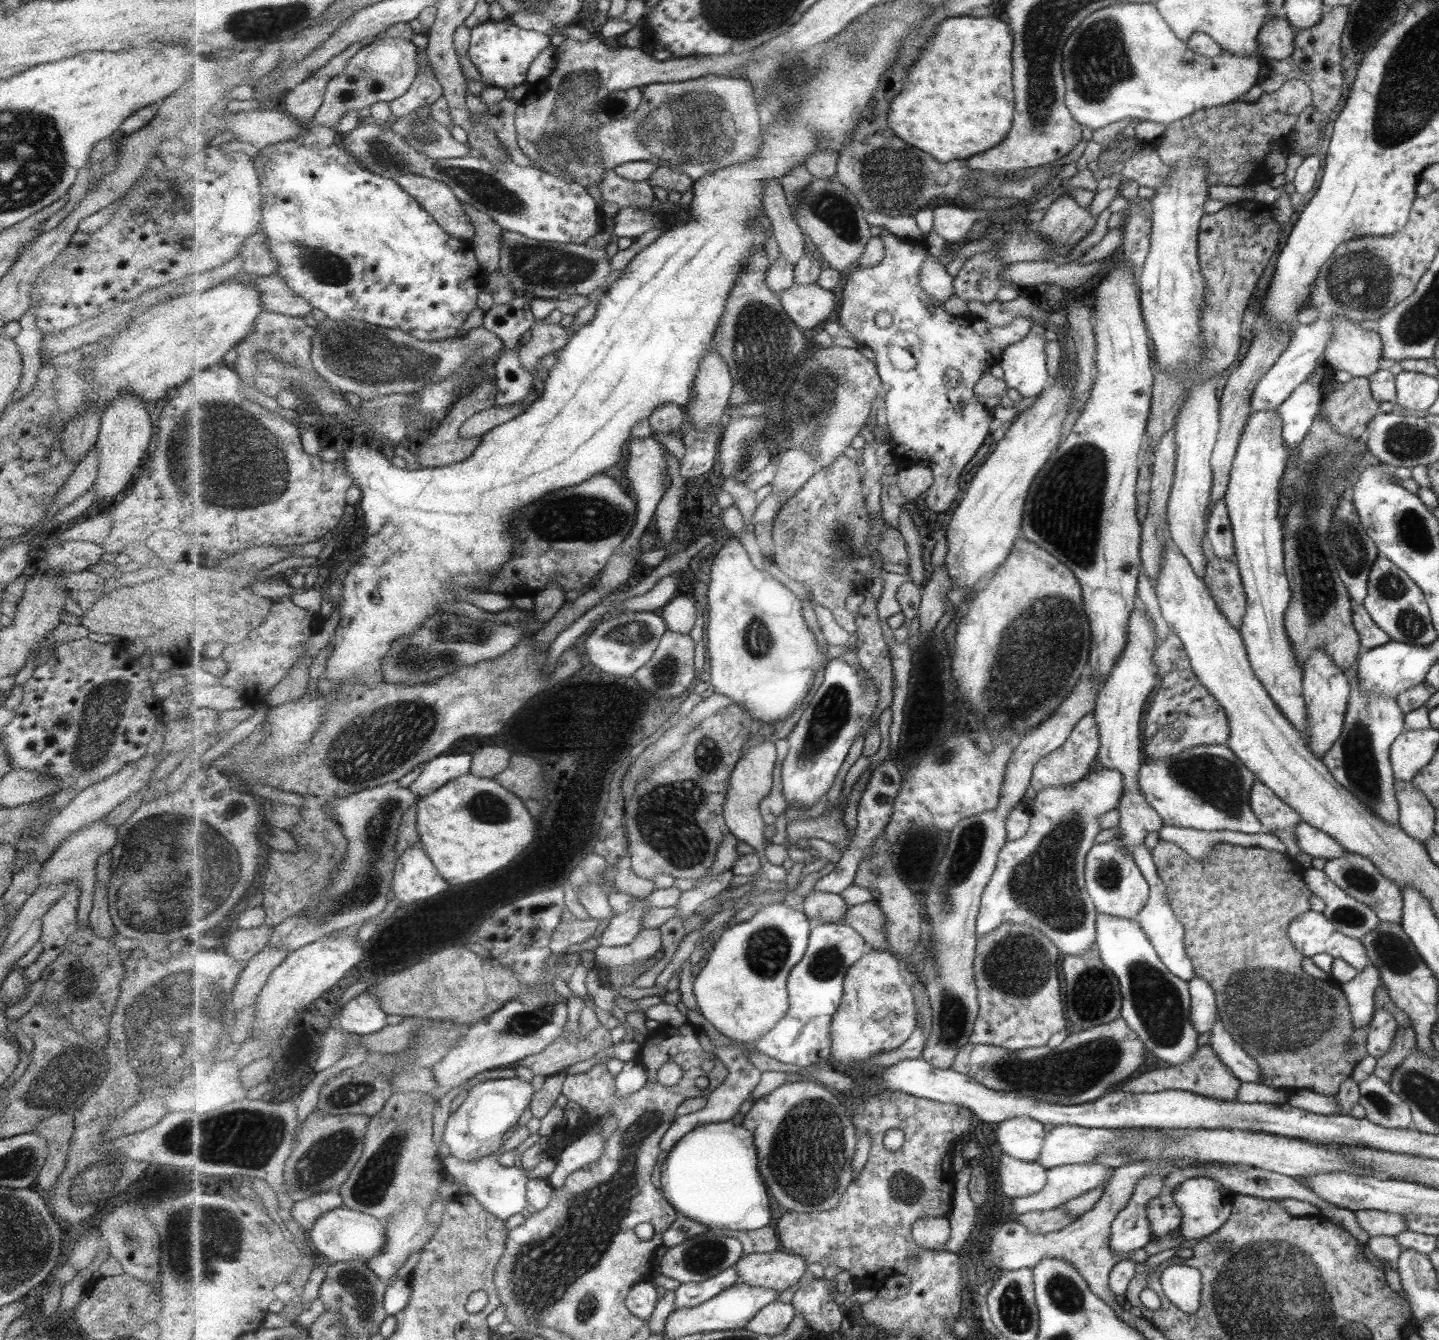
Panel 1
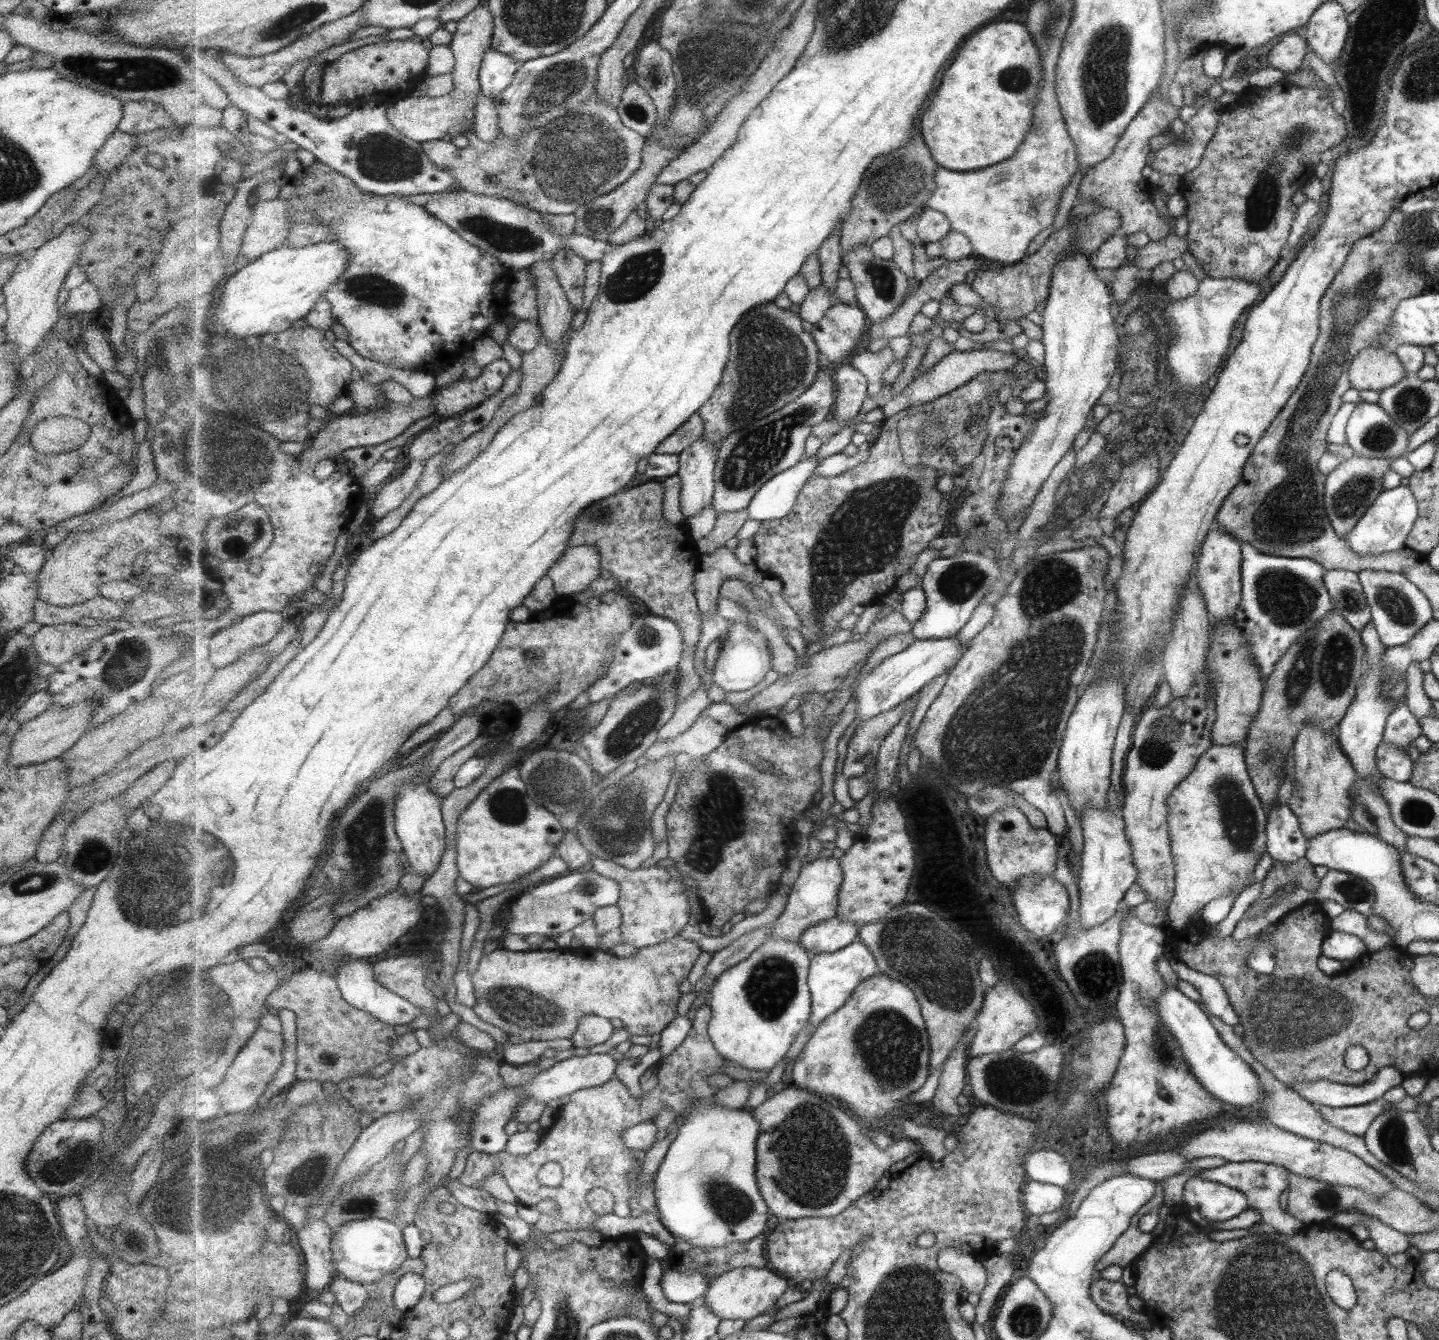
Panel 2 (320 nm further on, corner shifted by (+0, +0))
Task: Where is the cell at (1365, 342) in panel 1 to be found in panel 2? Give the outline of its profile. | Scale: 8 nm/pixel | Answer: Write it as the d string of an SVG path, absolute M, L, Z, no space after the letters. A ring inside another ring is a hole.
M1377 346L1363 349L1351 360L1349 378L1356 391L1381 391L1406 379L1407 373L1402 362L1391 351Z

